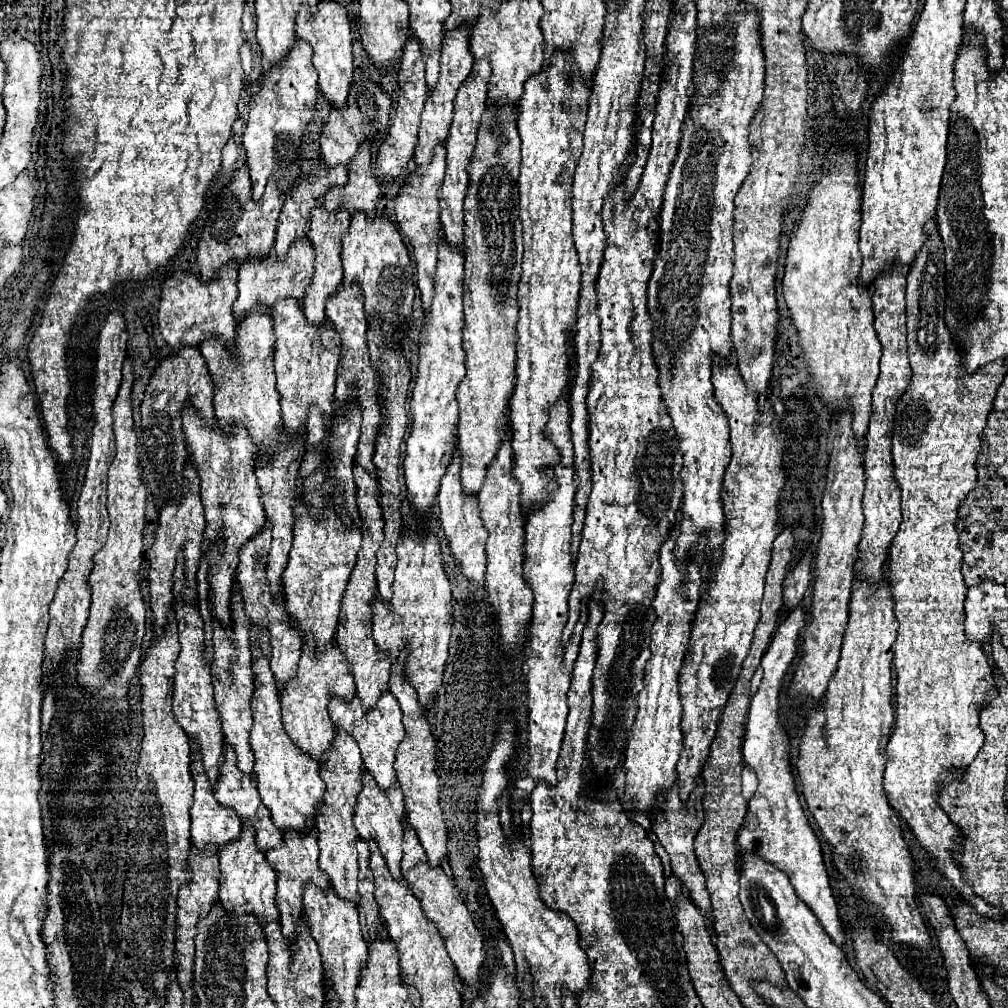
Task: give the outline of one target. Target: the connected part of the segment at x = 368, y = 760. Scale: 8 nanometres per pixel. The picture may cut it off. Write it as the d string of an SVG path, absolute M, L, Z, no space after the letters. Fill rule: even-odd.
M385 690L381 694L381 700L377 700L377 704L373 708L363 708L361 700L357 700L357 694L355 694L355 700L351 700L351 702L345 702L345 700L333 696L333 700L329 700L329 716L335 726L341 726L343 730L347 730L359 744L365 770L377 780L377 784L383 790L389 788L393 784L393 780L397 780L395 770L393 770L395 750L405 736L405 728L401 724L401 708L399 708L397 698L389 690Z

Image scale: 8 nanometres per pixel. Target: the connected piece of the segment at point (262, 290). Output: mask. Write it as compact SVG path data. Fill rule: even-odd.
M301 236L293 242L293 246L289 248L289 252L283 260L277 256L265 256L265 260L259 260L259 262L245 260L245 264L239 266L239 280L237 280L239 298L233 304L235 318L239 320L245 312L249 312L251 308L255 308L259 304L273 308L273 304L285 296L303 300L309 280L313 276L313 256L315 256L315 252L313 252L313 244L309 244L309 236Z

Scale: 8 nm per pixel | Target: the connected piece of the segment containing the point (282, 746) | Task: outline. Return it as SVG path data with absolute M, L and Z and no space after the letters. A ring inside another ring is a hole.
M261 656L261 660L251 662L253 668L253 732L249 742L253 744L255 754L255 776L261 800L271 810L271 818L277 828L295 828L299 832L305 830L307 822L313 822L321 796L325 792L325 782L319 776L319 764L297 744L291 742L289 734L281 722L281 708L279 708L279 692L273 680L273 672L269 672L269 656Z

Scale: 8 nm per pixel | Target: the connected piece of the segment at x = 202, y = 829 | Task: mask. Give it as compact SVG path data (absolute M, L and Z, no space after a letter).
M191 752L191 776L195 782L193 806L191 806L191 840L203 850L207 844L221 848L241 834L241 820L229 808L221 808L213 796L213 786L205 780L201 768L201 756Z

